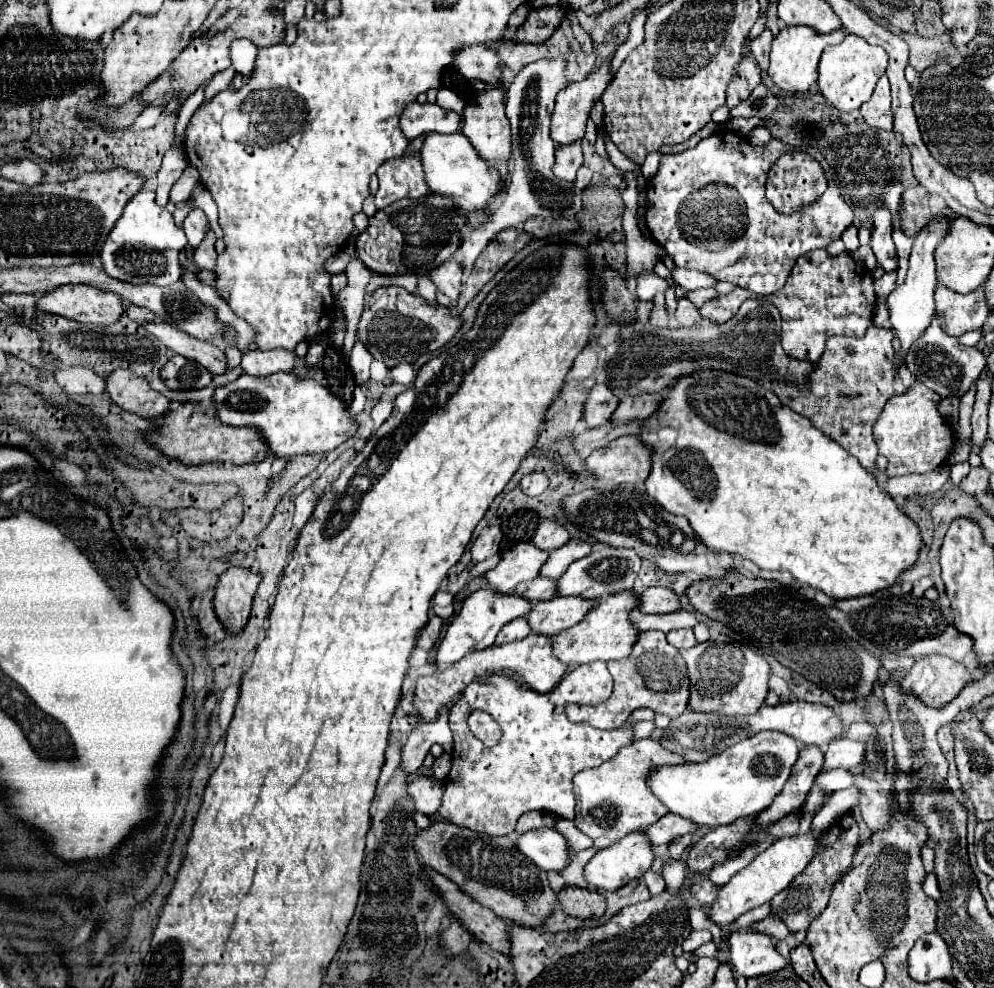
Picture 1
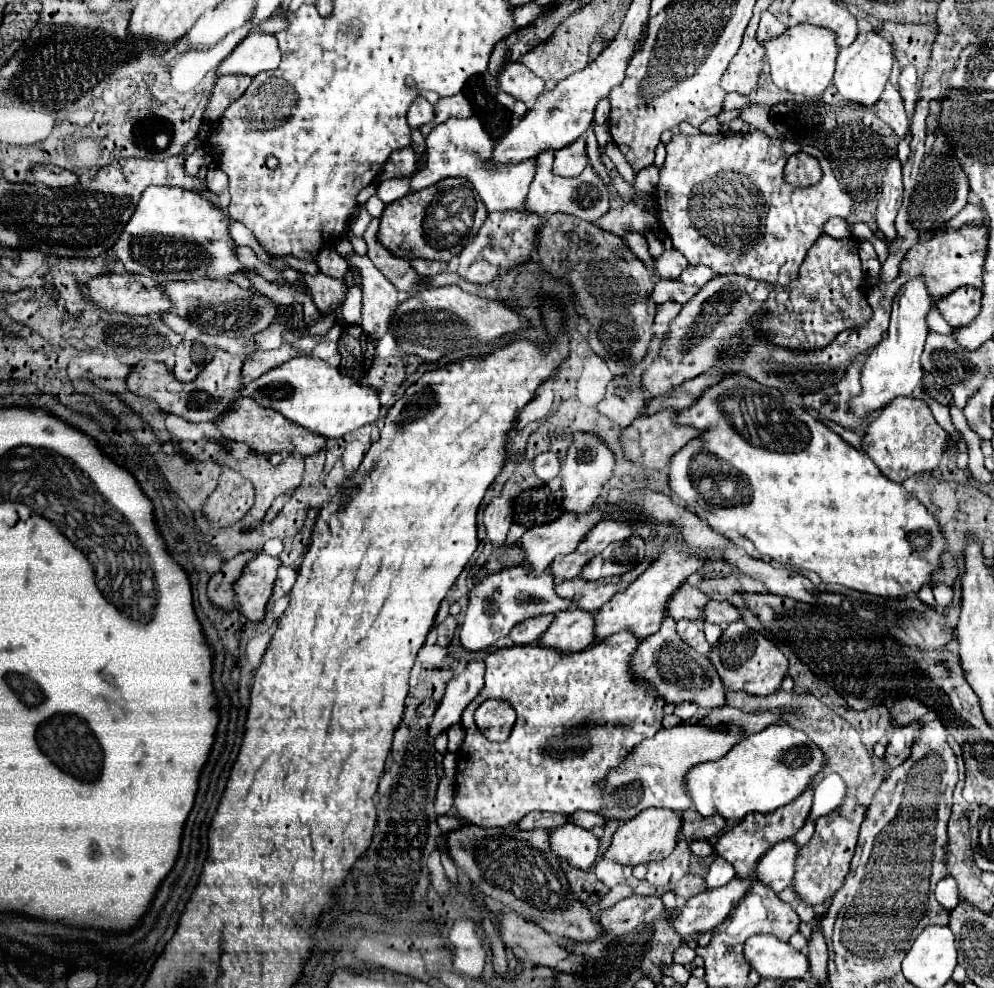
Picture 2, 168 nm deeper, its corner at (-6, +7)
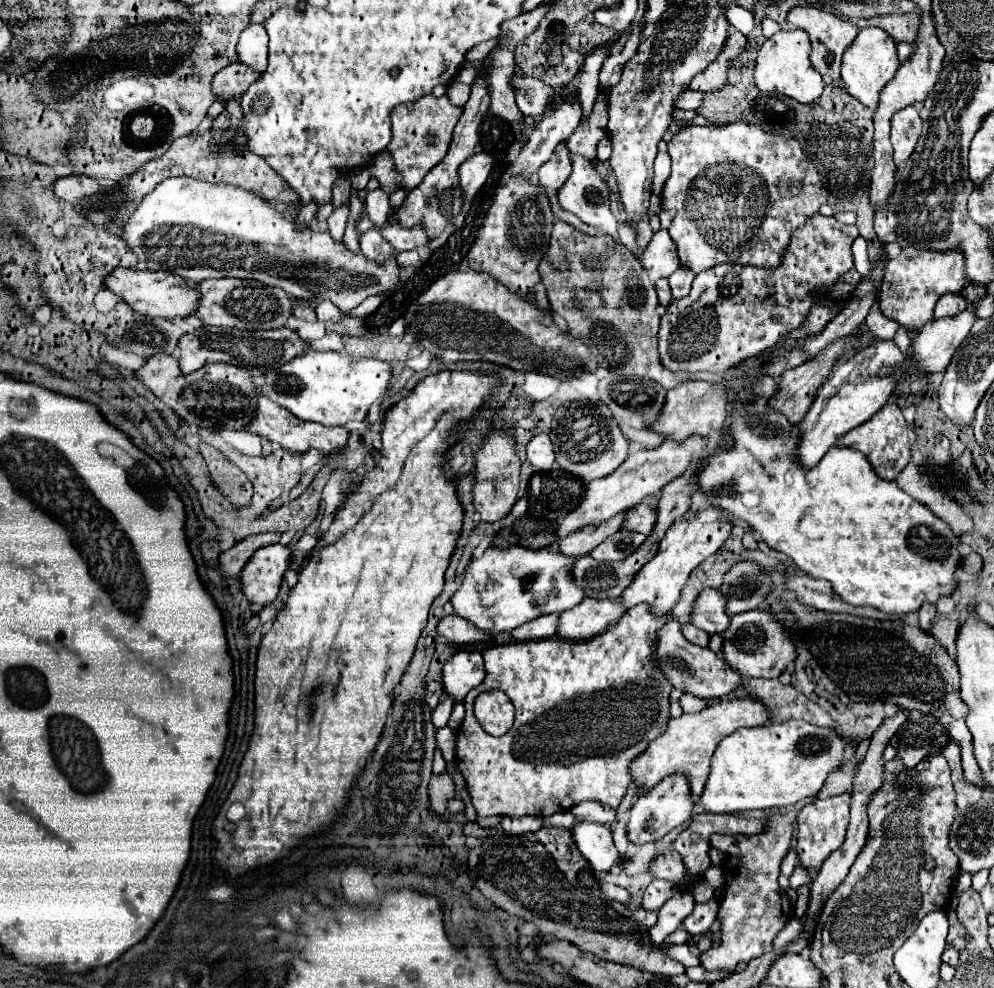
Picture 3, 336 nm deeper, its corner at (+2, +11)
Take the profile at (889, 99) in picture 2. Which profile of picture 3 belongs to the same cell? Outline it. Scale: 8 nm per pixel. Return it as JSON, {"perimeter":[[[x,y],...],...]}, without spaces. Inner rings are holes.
{"perimeter":[[[915,106],[903,108],[893,116],[891,140],[895,148],[895,164],[901,166],[911,154],[921,136],[921,116]]]}

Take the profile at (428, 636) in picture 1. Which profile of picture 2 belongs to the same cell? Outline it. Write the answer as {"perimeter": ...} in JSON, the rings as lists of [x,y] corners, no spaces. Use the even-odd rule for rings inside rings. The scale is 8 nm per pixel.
{"perimeter":[[[447,616],[441,624],[437,624],[437,644],[439,646],[447,646],[453,638],[455,632],[455,616]]]}

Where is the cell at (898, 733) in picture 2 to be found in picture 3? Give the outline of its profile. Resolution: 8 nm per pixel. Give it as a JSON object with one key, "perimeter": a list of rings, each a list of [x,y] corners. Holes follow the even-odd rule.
{"perimeter":[[[913,710],[909,726],[899,730],[891,744],[897,748],[897,756],[905,762],[907,768],[915,768],[925,756],[939,754],[951,742],[949,732],[943,724],[929,714]]]}

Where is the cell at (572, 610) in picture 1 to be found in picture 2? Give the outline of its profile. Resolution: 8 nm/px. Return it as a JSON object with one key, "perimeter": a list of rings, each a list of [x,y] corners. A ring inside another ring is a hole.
{"perimeter":[[[643,560],[635,570],[623,574],[623,576],[613,576],[613,578],[601,578],[595,582],[585,582],[583,578],[571,578],[555,586],[557,596],[569,598],[573,608],[581,608],[587,612],[599,610],[603,604],[607,604],[615,592],[625,590],[643,570],[649,568],[649,560]]]}

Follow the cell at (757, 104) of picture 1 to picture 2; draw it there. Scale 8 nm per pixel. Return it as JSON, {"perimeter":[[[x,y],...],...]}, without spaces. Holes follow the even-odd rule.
{"perimeter":[[[727,94],[727,100],[723,100],[723,110],[743,110],[745,106],[749,106],[749,96],[741,96],[741,94]]]}

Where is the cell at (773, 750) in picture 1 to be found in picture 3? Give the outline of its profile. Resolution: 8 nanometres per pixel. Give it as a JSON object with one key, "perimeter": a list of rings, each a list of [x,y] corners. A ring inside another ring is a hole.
{"perimeter":[[[789,720],[781,724],[741,728],[733,732],[731,736],[727,736],[715,750],[711,760],[711,774],[699,804],[707,812],[717,812],[717,814],[741,814],[747,810],[793,806],[799,800],[813,798],[823,788],[827,776],[843,766],[845,750],[855,746],[857,742],[853,742],[851,738],[845,738],[839,728],[821,728],[805,720]]]}

